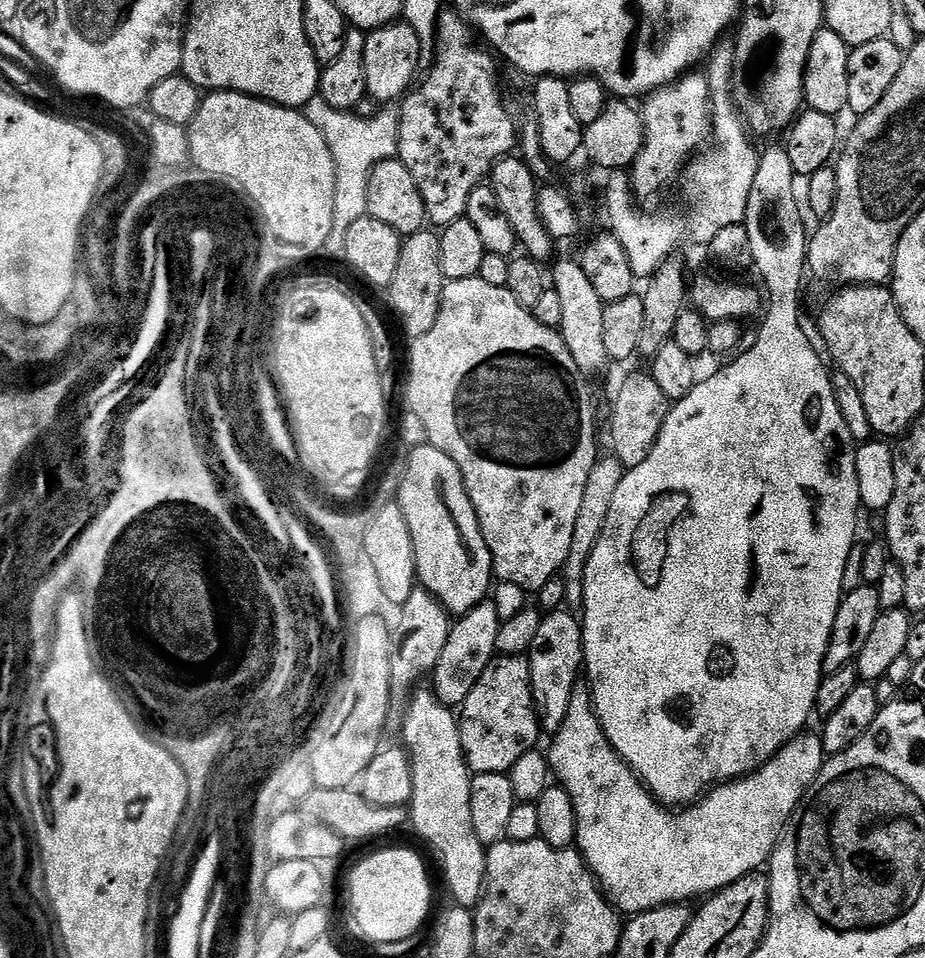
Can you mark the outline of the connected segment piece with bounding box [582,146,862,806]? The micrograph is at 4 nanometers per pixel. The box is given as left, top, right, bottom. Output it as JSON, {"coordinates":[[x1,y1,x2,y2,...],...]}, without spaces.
{"coordinates":[[782,146,760,152,758,174,754,174,754,187,750,189,743,222,753,251,752,268,760,275,759,283,766,293,766,311,759,321,760,328,755,329,754,346,729,359,721,372,705,380,703,377,686,398,671,405,646,462,625,471,607,509,604,528,586,562,582,627,586,684,592,694,592,706,612,749,664,806,691,806,709,790,757,772,782,746,809,727,808,719,813,719,816,711,818,686,826,675,824,659,834,630,834,618,838,618,838,606,844,599,842,574,846,574,850,550,858,544,856,519,862,515,862,507,853,453,844,445,844,419,832,389,832,376,824,365,825,357,816,353,800,325,800,287,806,277,810,236,807,231,804,233,804,220,796,205,796,179]]}

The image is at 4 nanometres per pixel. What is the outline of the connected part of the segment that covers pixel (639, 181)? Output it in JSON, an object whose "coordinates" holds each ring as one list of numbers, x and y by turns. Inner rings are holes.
{"coordinates":[[693,70,653,92,643,104,640,118,644,123,644,141,630,169,630,189,633,197,640,202,662,195,672,183,673,187,683,173,684,165,709,143,712,99,707,75,703,71]]}

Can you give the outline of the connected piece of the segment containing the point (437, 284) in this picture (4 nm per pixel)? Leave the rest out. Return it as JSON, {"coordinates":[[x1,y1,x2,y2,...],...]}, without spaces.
{"coordinates":[[431,231,415,232,403,237,398,271,394,274,394,282,386,290,386,296,392,303,392,308,396,311,409,341,422,338,422,334,430,334,430,330,434,330,434,322,438,322,440,313,446,283,442,274,442,242,439,235]]}

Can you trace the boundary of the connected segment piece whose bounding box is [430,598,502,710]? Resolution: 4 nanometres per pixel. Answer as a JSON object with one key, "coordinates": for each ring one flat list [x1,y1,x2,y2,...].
{"coordinates":[[488,598,453,623,446,647,442,649,442,658,438,658,438,666,430,673,430,680,436,683,434,691,441,704,453,710,459,709,466,702,470,690,478,686,478,678,482,678,497,655,496,643,501,623,498,610,494,610]]}

